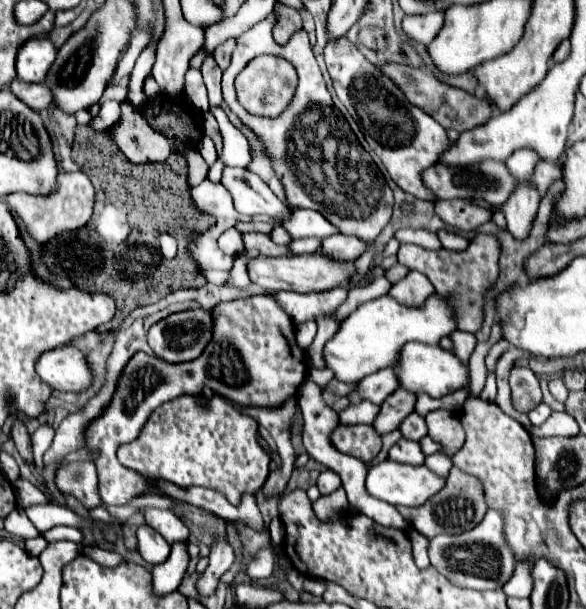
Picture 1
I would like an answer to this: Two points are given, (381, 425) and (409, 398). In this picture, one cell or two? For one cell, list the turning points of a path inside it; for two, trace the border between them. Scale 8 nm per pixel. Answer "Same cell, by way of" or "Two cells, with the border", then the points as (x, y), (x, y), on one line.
Same cell, by way of (397, 417)

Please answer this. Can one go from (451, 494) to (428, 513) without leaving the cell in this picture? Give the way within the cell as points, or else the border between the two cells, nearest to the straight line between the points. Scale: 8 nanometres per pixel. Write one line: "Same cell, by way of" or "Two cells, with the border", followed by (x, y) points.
Same cell, by way of (427, 512)

